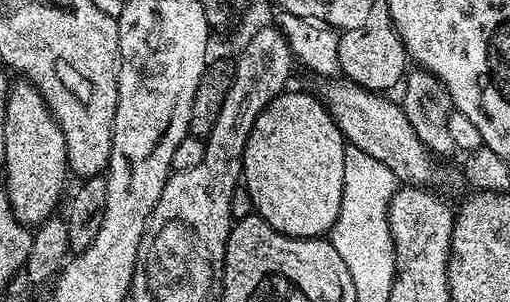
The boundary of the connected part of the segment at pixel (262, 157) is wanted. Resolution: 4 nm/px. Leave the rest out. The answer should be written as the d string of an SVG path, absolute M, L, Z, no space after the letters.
M287 90L285 93L278 95L268 106L262 110L260 117L256 117L256 121L252 125L252 133L248 137L248 145L242 154L242 178L246 191L252 197L254 202L254 210L261 215L264 221L268 221L268 225L272 225L272 229L276 229L285 235L291 235L293 239L317 239L325 236L334 228L336 217L340 213L340 201L344 193L344 153L347 149L347 142L342 137L342 130L334 124L334 119L326 110L321 98L305 95L302 91Z

